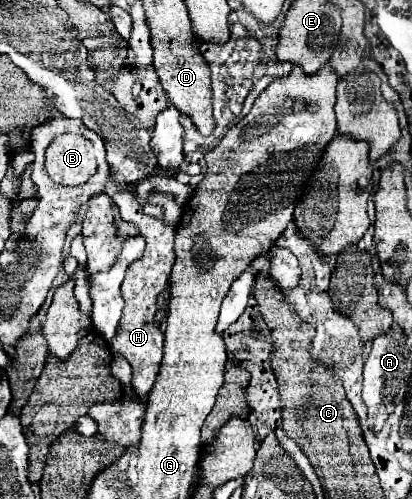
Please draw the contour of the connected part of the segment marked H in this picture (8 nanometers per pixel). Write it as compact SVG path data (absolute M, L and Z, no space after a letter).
M117 191L113 195L115 205L119 207L119 213L123 217L123 221L135 223L139 233L147 239L147 247L145 253L139 261L135 261L133 265L129 265L127 273L125 273L125 281L121 285L121 295L125 299L125 307L123 307L123 317L119 321L117 333L115 337L109 341L109 347L113 353L123 355L131 367L133 367L133 389L135 393L139 393L139 399L147 399L153 383L159 375L159 367L163 361L163 331L159 327L159 323L155 321L155 315L159 311L157 305L157 297L163 293L163 289L169 285L169 275L175 263L175 225L167 225L161 219L153 219L149 215L145 215L141 211L141 203L135 199L135 195L131 191Z

